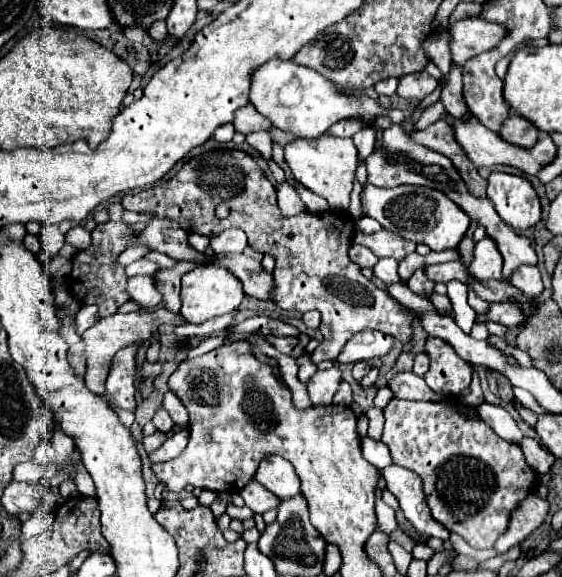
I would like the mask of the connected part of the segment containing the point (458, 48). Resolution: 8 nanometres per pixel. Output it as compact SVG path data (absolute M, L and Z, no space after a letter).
M463 18L449 26L449 50L453 62L463 66L471 56L477 56L485 50L491 50L505 36L505 28L481 18Z

